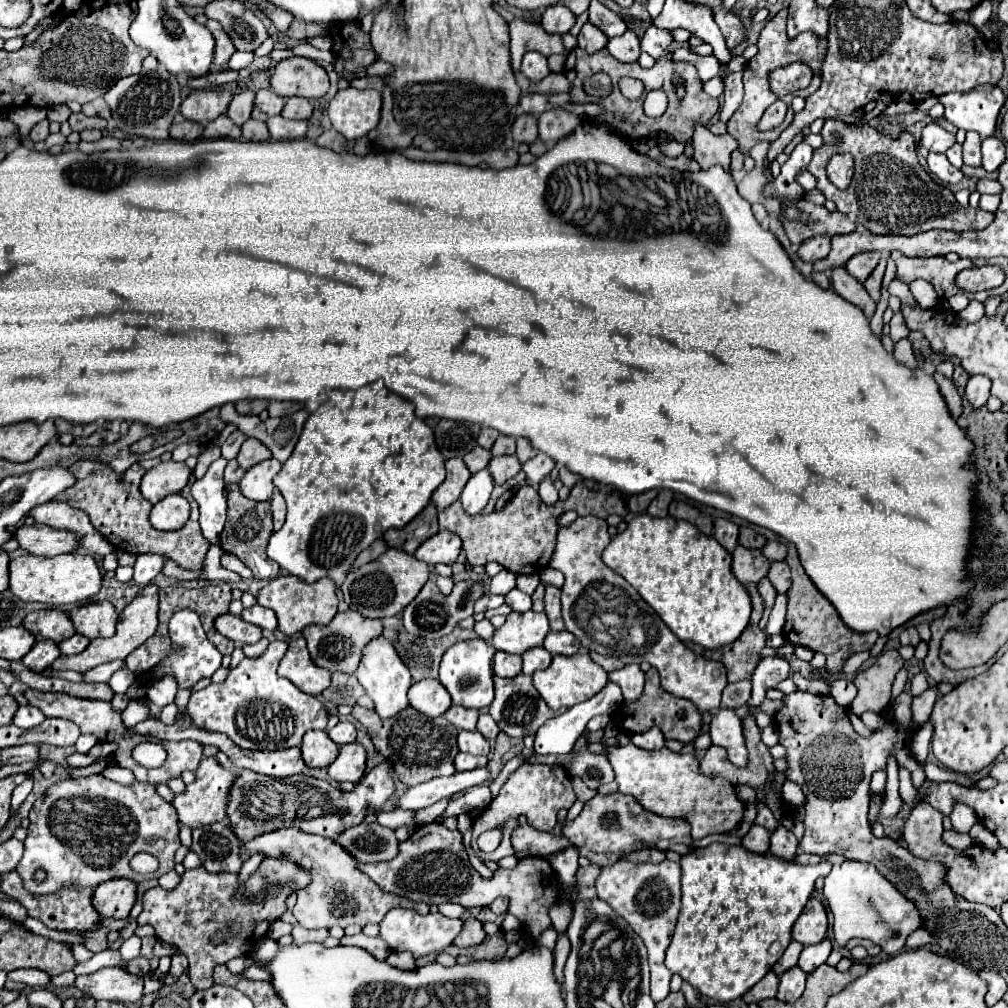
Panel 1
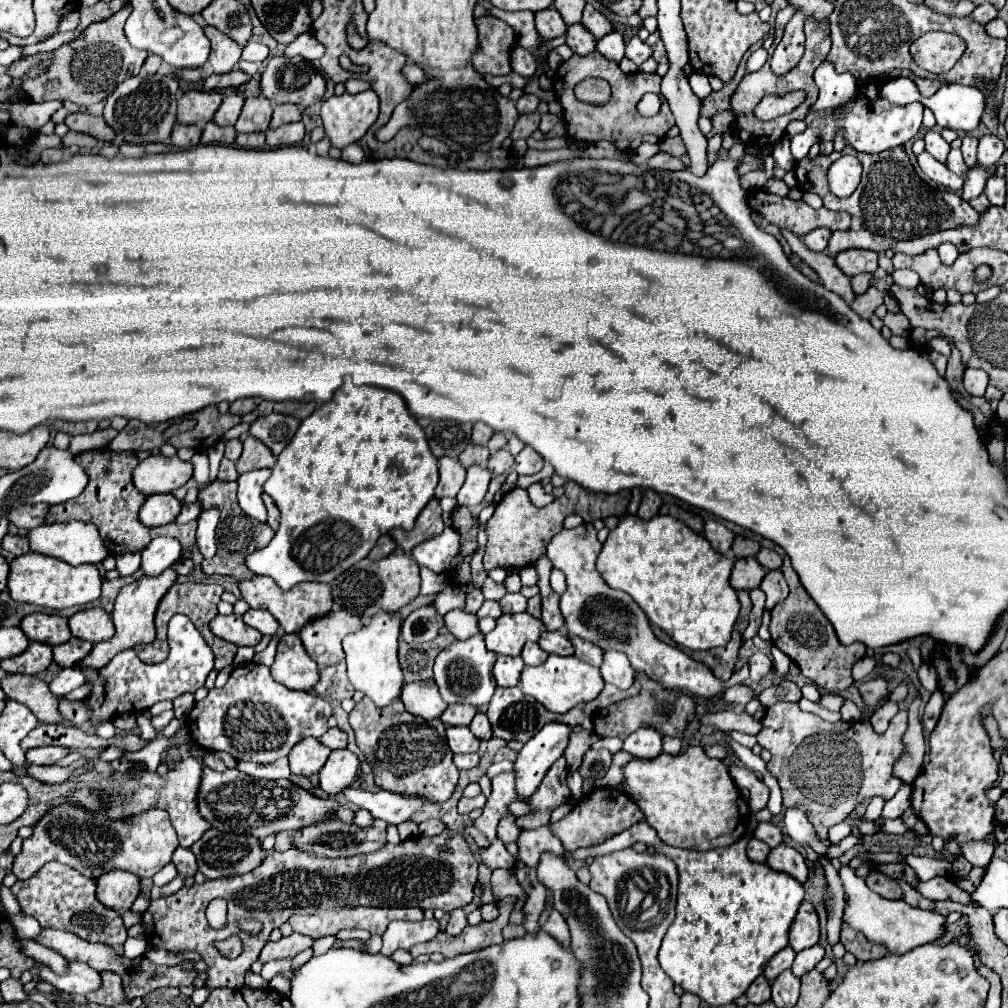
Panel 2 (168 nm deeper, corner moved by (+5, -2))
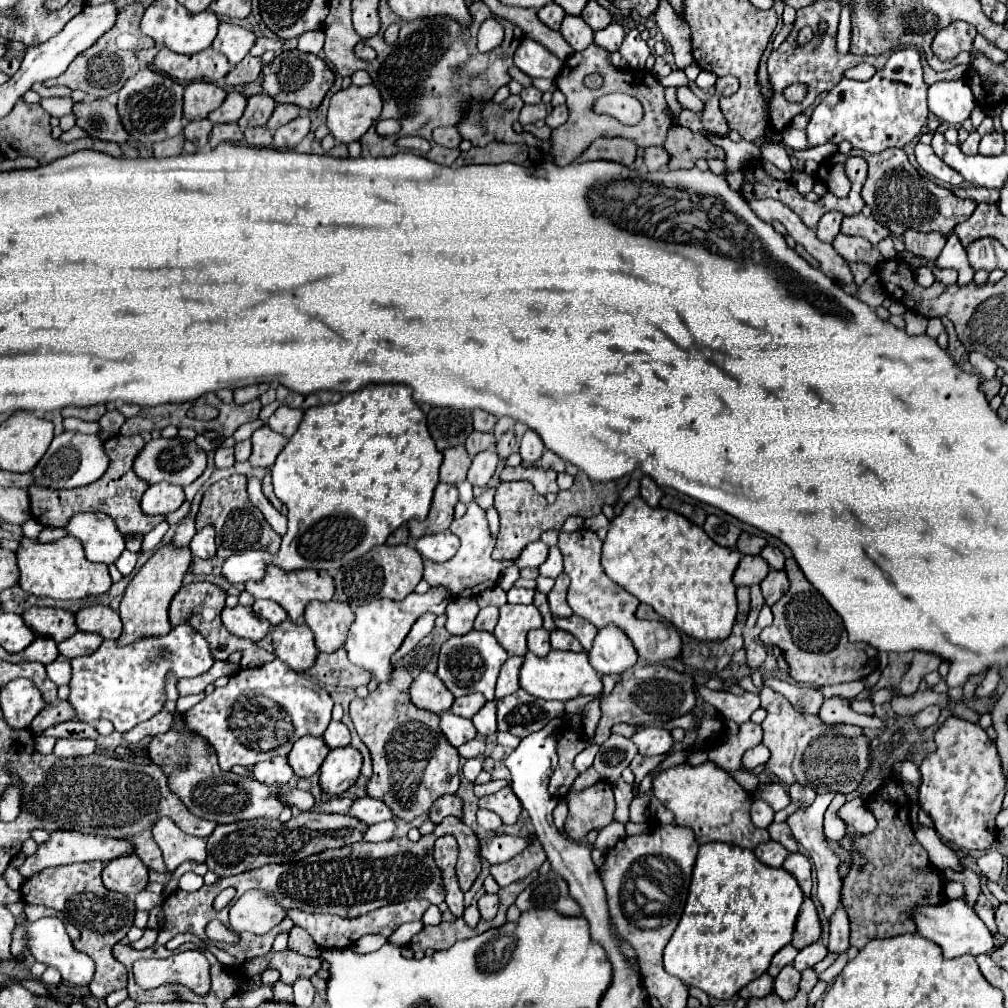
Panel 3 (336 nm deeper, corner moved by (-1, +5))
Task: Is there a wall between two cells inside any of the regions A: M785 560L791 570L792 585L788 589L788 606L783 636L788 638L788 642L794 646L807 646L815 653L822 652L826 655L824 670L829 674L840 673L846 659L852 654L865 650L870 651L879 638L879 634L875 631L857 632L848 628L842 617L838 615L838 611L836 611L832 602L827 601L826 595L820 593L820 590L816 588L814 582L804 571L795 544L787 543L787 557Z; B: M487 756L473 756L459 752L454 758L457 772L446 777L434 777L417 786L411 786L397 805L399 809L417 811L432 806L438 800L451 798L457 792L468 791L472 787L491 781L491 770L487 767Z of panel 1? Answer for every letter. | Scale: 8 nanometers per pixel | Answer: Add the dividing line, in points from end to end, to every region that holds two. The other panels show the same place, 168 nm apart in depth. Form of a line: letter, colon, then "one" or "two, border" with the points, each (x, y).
A: one
B: two, border (486, 767), (481, 766), (457, 771)

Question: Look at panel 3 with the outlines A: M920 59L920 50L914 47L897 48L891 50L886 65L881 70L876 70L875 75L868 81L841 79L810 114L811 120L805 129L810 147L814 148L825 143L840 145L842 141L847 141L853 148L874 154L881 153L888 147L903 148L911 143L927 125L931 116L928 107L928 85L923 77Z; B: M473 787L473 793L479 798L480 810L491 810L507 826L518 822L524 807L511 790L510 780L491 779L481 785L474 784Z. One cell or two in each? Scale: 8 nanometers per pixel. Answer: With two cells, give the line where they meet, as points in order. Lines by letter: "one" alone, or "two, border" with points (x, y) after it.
A: one
B: two, border (510, 788), (503, 787), (479, 798)

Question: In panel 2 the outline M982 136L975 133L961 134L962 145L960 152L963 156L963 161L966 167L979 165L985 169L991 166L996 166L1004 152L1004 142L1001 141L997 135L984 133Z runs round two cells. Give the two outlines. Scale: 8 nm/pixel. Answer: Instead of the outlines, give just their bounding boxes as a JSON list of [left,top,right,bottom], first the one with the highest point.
[[976,133,1004,169],[960,133,978,168]]

